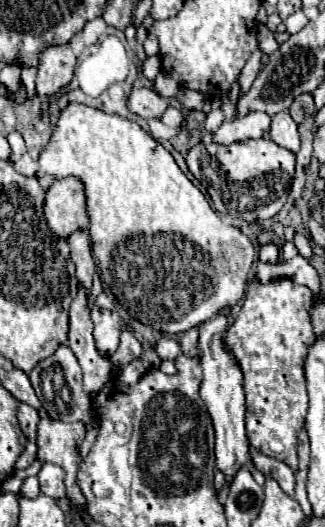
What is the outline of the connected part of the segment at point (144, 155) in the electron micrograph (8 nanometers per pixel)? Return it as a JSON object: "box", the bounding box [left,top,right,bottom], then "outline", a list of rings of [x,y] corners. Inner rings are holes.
{"box":[36,102,254,336],"outline":[[[70,102],[58,112],[56,128],[40,152],[38,164],[36,176],[42,176],[42,172],[54,178],[72,174],[84,184],[90,218],[88,234],[94,258],[100,264],[102,282],[134,320],[174,336],[212,320],[220,310],[238,304],[244,296],[254,262],[250,238],[236,226],[226,224],[210,208],[204,194],[184,176],[172,154],[136,122],[86,104]],[[182,238],[192,244],[178,244]]]}

